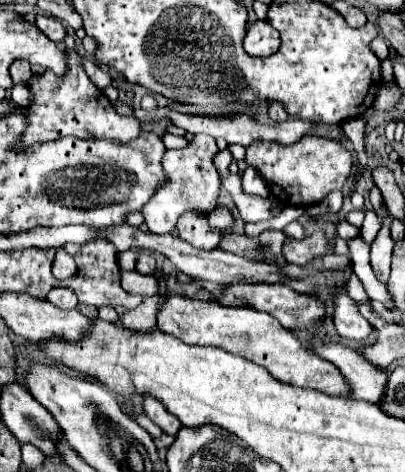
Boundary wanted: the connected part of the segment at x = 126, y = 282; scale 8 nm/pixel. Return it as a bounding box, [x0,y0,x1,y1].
[121,271,159,297]

